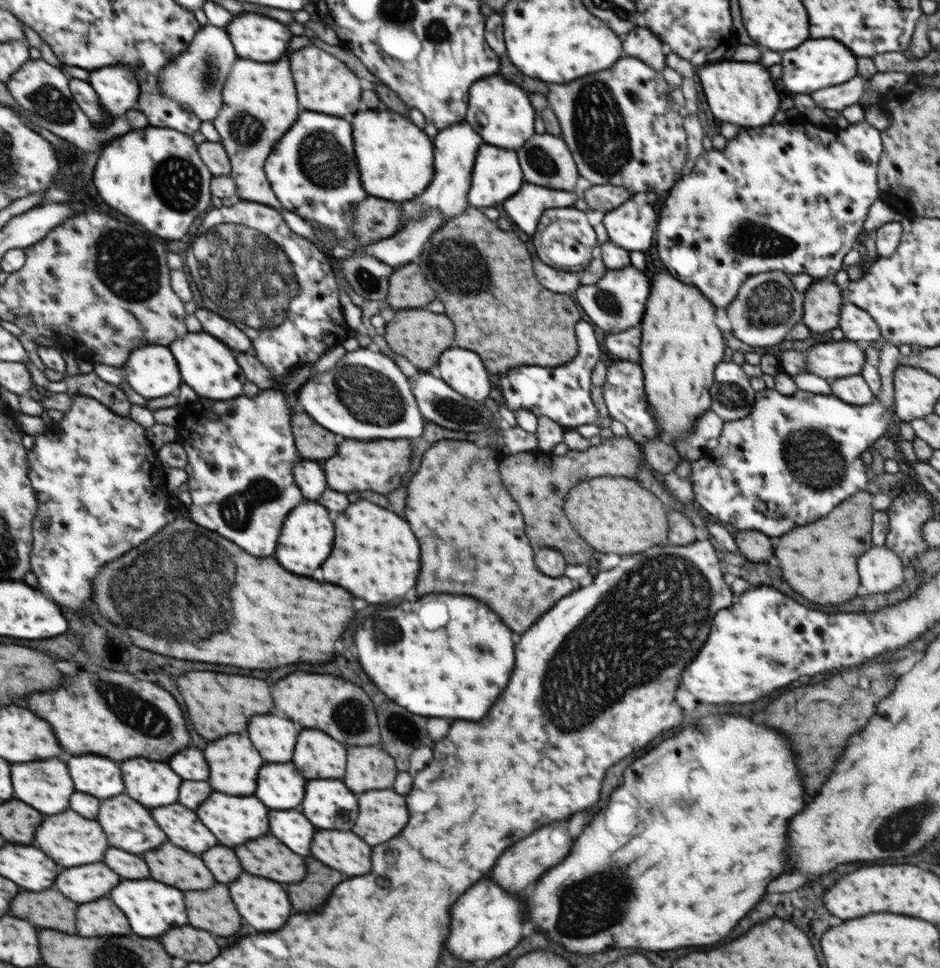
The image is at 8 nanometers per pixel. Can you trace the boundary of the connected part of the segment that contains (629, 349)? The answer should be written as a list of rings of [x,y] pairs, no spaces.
[[[632,327],[618,333],[610,333],[604,341],[604,348],[614,357],[624,361],[640,362],[642,334],[640,327]]]

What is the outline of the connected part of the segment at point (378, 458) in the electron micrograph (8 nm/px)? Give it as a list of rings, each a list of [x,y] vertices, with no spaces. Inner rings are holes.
[[[344,439],[339,444],[336,454],[322,464],[328,486],[336,492],[374,490],[378,494],[388,494],[400,486],[402,476],[410,466],[410,460],[412,460],[410,439],[370,440],[370,442]]]

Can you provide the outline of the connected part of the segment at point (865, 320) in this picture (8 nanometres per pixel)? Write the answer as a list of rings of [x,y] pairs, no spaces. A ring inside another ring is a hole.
[[[843,302],[840,311],[838,328],[842,330],[845,339],[848,341],[866,340],[876,341],[882,339],[882,332],[874,318],[856,304]]]

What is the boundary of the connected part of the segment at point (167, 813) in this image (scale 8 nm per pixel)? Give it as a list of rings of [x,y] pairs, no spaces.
[[[182,804],[154,808],[152,816],[156,816],[156,824],[168,832],[170,842],[180,844],[180,848],[188,848],[188,852],[206,852],[218,844],[212,832],[196,818],[196,814]]]

